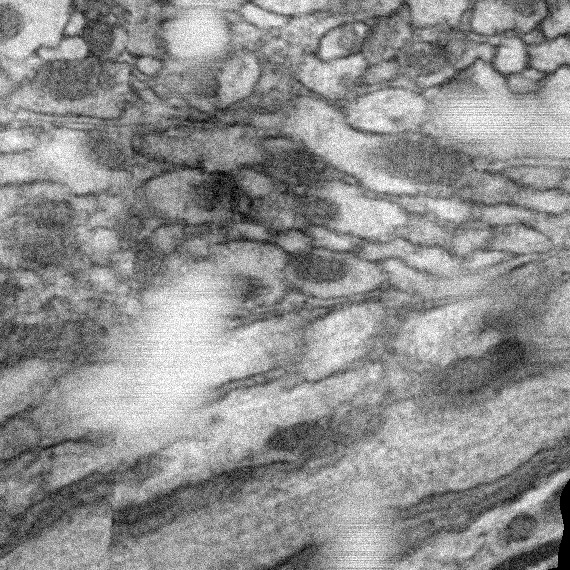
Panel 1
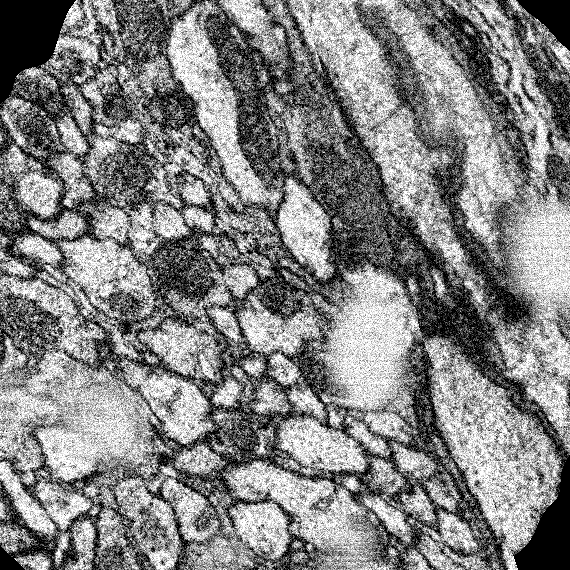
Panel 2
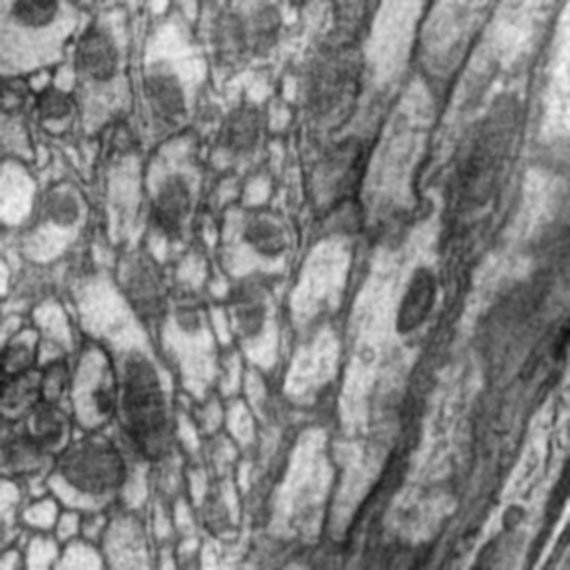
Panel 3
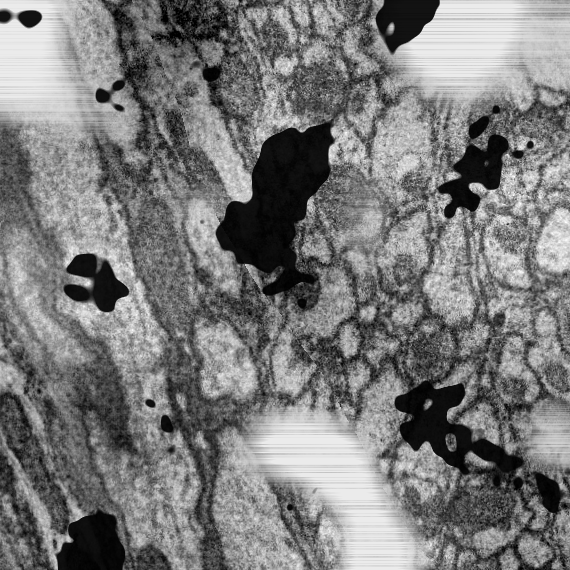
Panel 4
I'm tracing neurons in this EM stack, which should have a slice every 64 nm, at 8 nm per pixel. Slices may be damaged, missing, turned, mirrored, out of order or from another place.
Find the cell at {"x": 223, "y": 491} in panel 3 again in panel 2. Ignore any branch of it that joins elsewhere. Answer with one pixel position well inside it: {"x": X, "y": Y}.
{"x": 456, "y": 533}

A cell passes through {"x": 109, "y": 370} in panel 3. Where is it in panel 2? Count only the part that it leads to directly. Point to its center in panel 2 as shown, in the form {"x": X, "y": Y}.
{"x": 264, "y": 527}

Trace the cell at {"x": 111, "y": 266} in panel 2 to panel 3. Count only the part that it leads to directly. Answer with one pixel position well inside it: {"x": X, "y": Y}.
{"x": 175, "y": 68}

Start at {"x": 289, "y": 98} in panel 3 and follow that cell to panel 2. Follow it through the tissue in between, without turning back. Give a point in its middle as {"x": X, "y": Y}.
{"x": 194, "y": 191}

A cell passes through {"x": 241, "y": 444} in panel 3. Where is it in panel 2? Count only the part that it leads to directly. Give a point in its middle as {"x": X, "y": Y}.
{"x": 413, "y": 463}

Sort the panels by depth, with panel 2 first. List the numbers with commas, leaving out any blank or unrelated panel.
2, 4, 1, 3

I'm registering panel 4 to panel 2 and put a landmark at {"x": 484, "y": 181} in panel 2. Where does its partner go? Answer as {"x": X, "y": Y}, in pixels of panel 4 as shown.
{"x": 68, "y": 352}

